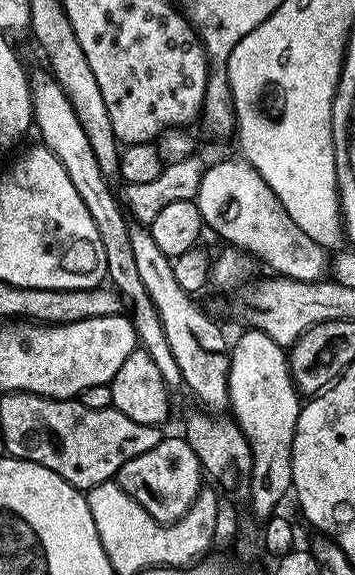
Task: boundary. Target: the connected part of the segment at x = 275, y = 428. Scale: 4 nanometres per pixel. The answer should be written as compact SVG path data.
M245 328L245 331L232 343L229 351L229 410L234 422L237 423L249 447L253 453L253 479L249 489L248 501L253 502L253 510L261 520L272 518L277 506L285 497L290 497L293 489L293 441L295 440L295 428L301 415L303 405L302 395L289 373L288 353L275 344L275 340L264 336L258 336L252 329Z

